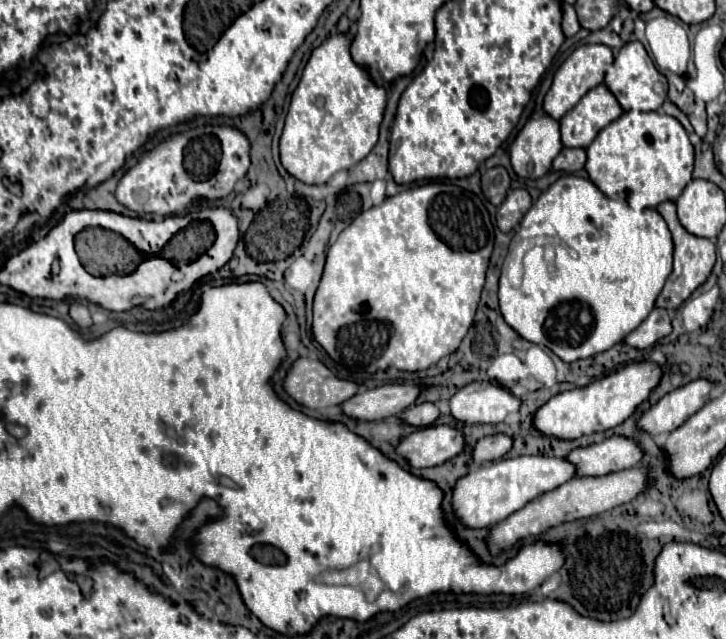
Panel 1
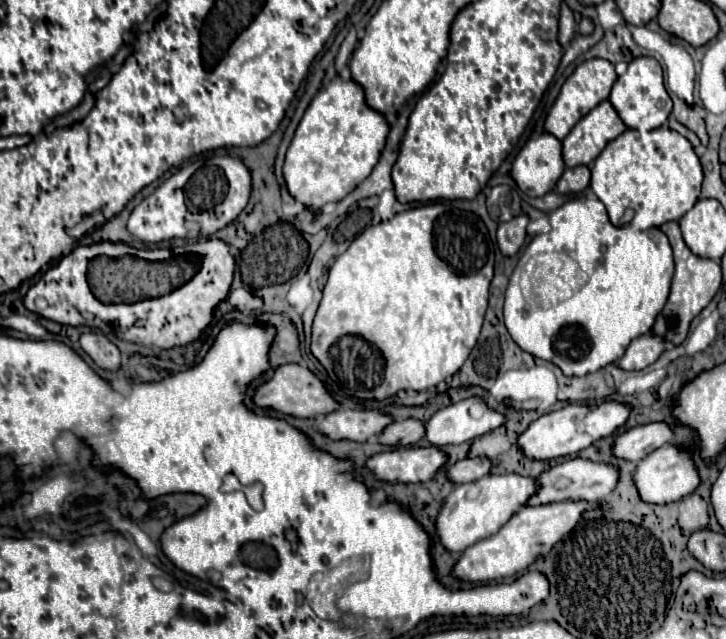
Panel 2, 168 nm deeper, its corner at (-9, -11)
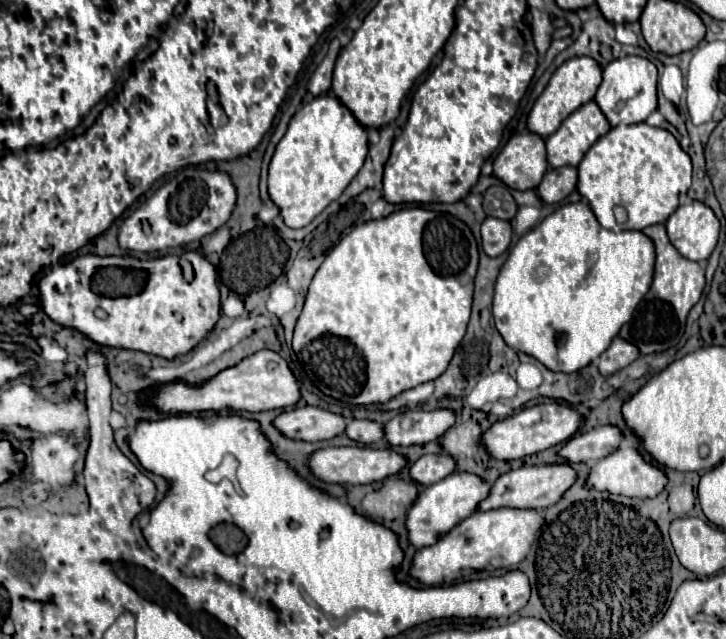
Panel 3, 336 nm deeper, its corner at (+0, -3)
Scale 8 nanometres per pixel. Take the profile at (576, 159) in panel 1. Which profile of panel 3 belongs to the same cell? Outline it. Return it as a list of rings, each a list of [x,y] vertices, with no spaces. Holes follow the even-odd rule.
[[[573,166],[551,168],[545,172],[541,184],[537,186],[537,194],[545,204],[557,204],[567,198],[577,184],[577,170]]]

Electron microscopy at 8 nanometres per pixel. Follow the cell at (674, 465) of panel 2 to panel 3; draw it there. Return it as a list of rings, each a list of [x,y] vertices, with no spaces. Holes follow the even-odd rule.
[[[619,446],[617,452],[601,458],[595,466],[591,466],[591,472],[585,480],[585,488],[607,490],[611,494],[633,496],[633,498],[653,498],[665,488],[665,484],[667,484],[667,478],[663,476],[663,472],[657,466],[647,464],[641,458],[641,454],[631,446]]]

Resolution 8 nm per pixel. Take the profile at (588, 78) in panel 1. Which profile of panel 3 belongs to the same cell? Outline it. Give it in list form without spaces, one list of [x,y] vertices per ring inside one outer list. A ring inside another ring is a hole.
[[[577,56],[577,58],[571,58],[571,60],[563,62],[555,70],[555,74],[551,76],[551,80],[545,86],[545,90],[541,92],[541,96],[535,100],[535,104],[533,104],[533,108],[531,108],[529,116],[527,116],[527,128],[533,134],[537,134],[537,136],[541,136],[545,140],[547,136],[551,136],[561,126],[561,122],[571,112],[575,112],[579,106],[593,100],[599,84],[601,84],[601,66],[593,58]]]

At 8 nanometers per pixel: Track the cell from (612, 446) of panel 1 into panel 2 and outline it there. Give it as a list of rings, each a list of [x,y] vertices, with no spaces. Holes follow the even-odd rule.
[[[572,458],[562,464],[556,464],[554,468],[542,472],[538,476],[538,492],[528,500],[528,504],[550,504],[550,502],[562,502],[562,500],[606,500],[610,492],[614,492],[614,484],[618,484],[620,470],[618,466],[604,464],[604,462],[592,462],[584,458]]]

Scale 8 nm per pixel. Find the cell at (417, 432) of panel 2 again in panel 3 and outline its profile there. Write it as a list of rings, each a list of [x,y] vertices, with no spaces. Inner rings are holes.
[[[349,420],[345,436],[361,444],[375,444],[383,440],[383,426],[371,420]]]

